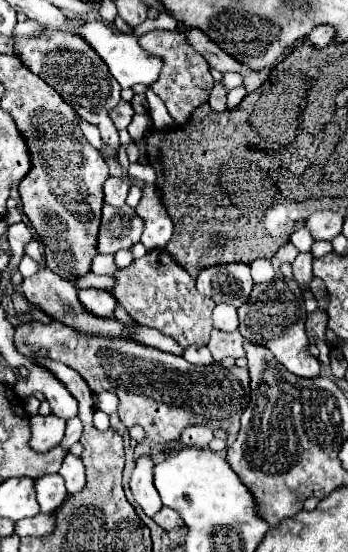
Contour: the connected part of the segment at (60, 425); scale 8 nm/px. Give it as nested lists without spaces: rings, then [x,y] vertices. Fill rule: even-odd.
[[[35,415],[31,417],[31,441],[29,445],[39,451],[39,453],[47,453],[51,449],[55,449],[61,439],[65,435],[65,421],[55,417],[55,415]]]

